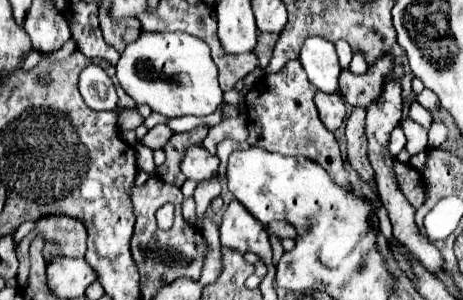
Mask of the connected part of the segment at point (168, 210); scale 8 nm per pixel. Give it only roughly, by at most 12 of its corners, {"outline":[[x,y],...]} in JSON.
{"outline":[[166,203],[157,210],[155,218],[160,230],[173,225],[175,207]]}

